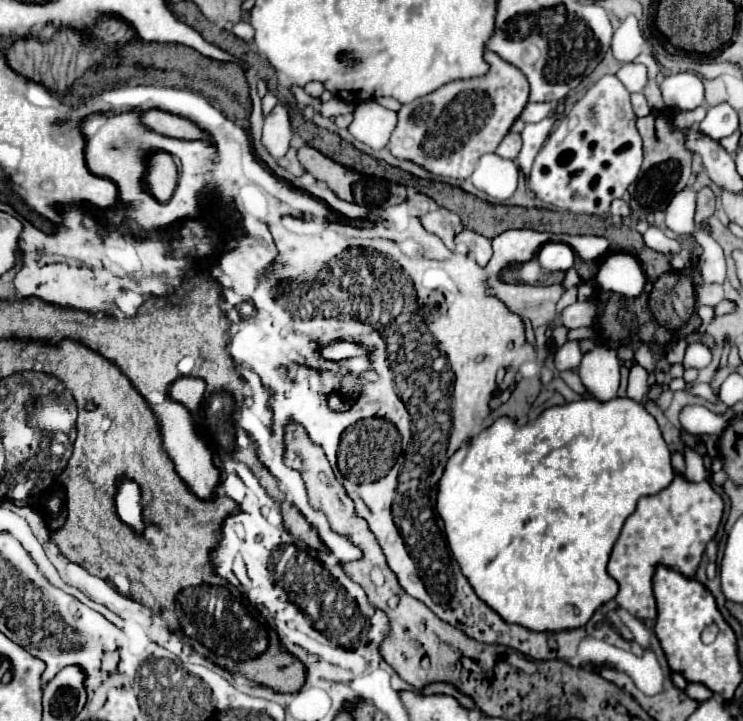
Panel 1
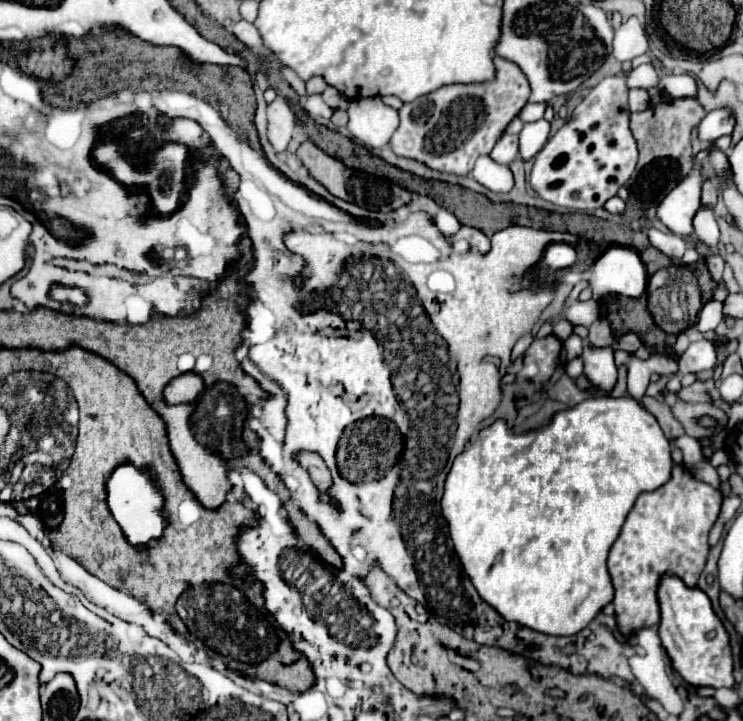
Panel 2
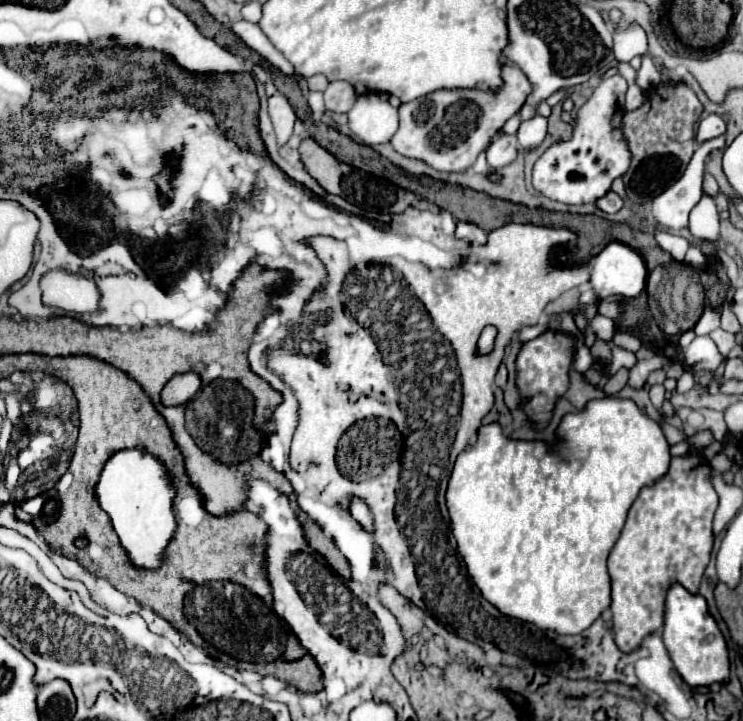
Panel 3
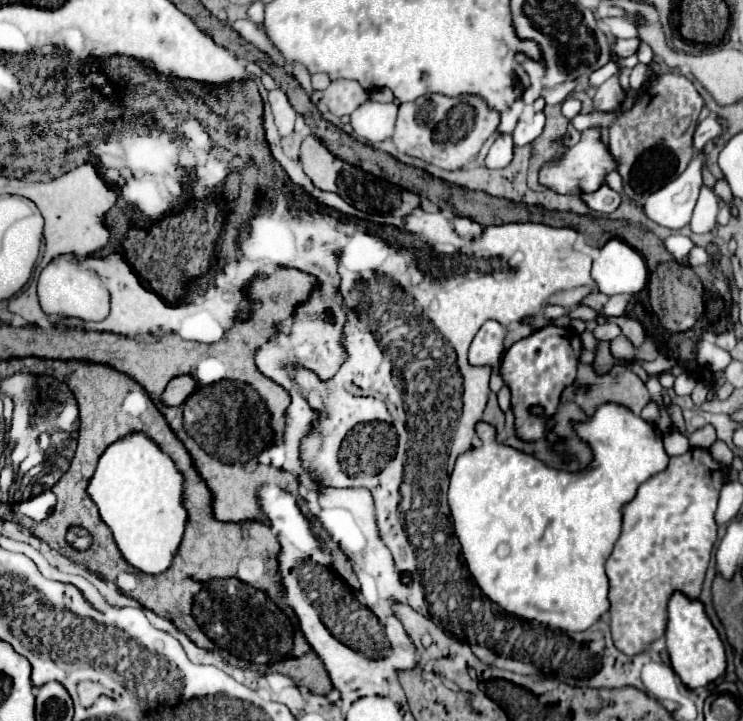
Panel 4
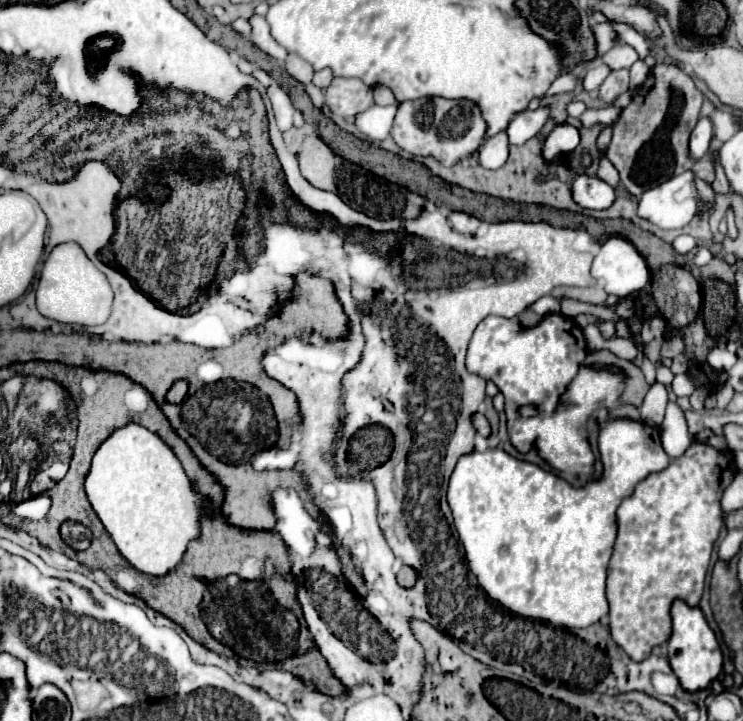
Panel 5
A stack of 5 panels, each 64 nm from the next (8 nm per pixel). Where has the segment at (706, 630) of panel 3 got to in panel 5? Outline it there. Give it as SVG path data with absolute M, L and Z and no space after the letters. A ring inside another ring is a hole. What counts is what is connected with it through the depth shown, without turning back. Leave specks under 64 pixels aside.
M682 600L672 604L672 636L668 640L668 658L672 672L680 680L680 686L686 692L698 692L708 688L722 670L722 650L710 630L700 608L690 608Z

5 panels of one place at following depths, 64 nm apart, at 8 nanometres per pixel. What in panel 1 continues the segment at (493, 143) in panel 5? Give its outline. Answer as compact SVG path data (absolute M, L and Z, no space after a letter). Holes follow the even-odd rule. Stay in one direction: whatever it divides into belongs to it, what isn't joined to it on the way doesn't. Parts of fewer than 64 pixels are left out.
M508 134L508 136L500 142L500 146L498 146L496 154L498 154L498 156L502 156L502 158L516 160L516 156L518 156L518 152L520 152L520 146L522 146L520 134Z

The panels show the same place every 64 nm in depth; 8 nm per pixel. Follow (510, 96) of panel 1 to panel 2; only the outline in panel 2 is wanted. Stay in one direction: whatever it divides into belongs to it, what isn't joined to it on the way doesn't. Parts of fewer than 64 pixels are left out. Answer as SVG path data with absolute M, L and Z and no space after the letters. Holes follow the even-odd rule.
M494 56L494 64L498 74L492 82L442 86L404 104L398 110L400 126L390 140L394 154L424 162L438 172L468 174L474 168L476 158L492 150L508 122L518 116L530 96L530 84L514 62Z

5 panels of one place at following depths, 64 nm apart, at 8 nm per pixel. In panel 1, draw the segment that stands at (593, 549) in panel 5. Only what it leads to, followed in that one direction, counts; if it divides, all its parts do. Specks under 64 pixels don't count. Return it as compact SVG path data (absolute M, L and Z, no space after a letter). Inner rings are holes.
M586 398L586 400L570 402L564 406L554 406L546 412L542 412L534 422L528 422L524 426L514 424L514 420L510 420L506 416L498 418L490 428L482 430L476 438L472 438L468 444L464 444L448 460L444 474L438 482L436 510L438 510L440 518L444 520L446 538L448 538L454 558L462 566L462 574L466 574L468 582L474 586L474 592L478 594L478 598L482 598L492 610L496 610L502 616L502 620L522 624L534 632L574 630L574 628L582 628L592 618L592 614L602 604L610 602L618 592L618 584L606 572L606 564L608 564L612 546L622 530L622 524L634 512L638 498L664 490L672 480L674 480L674 470L670 464L668 444L664 442L654 416L642 404L634 402L632 398L612 398L608 402Z

